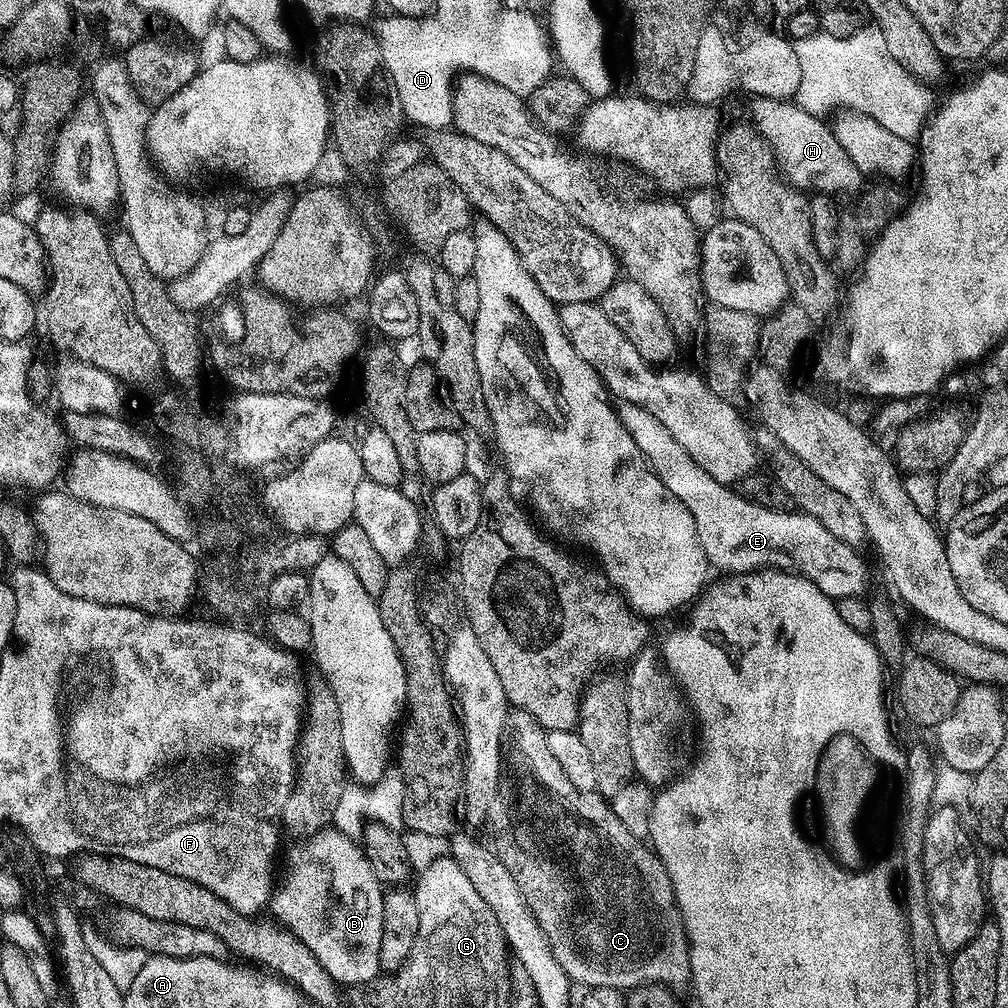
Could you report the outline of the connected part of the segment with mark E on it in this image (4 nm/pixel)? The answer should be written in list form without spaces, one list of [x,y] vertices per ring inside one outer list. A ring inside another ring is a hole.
[[[623,405],[619,413],[619,419],[623,428],[634,440],[636,447],[648,461],[648,467],[652,473],[660,479],[662,486],[690,510],[690,518],[694,518],[694,526],[698,534],[698,542],[706,554],[709,565],[713,569],[721,568],[719,571],[724,574],[735,574],[737,572],[755,572],[762,568],[779,568],[782,572],[795,572],[797,576],[804,576],[810,582],[822,590],[822,594],[831,596],[833,600],[841,600],[847,596],[860,596],[863,593],[864,560],[857,549],[851,548],[846,542],[834,538],[818,518],[810,518],[810,514],[799,510],[770,510],[750,502],[746,497],[740,495],[735,487],[718,482],[674,442],[674,434],[650,414],[650,410],[642,410],[632,405]]]

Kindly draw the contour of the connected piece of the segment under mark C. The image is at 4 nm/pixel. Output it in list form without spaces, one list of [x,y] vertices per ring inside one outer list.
[[[517,708],[509,711],[506,725],[506,763],[502,768],[502,783],[498,789],[499,799],[504,799],[504,829],[500,832],[500,848],[498,855],[502,866],[510,872],[510,878],[514,878],[514,883],[518,890],[522,892],[522,898],[534,916],[553,958],[558,966],[567,974],[569,981],[573,985],[584,984],[585,989],[590,988],[619,988],[621,990],[631,990],[640,987],[642,984],[662,984],[665,986],[677,986],[676,984],[687,985],[692,978],[690,970],[690,954],[688,953],[688,935],[682,922],[682,914],[676,905],[674,890],[662,862],[656,857],[655,851],[645,841],[634,838],[626,826],[622,826],[622,821],[618,819],[618,814],[614,814],[611,803],[599,794],[589,794],[579,792],[566,778],[562,766],[558,766],[558,758],[550,754],[548,745],[548,732],[536,721],[534,714],[526,714],[526,710]]]

